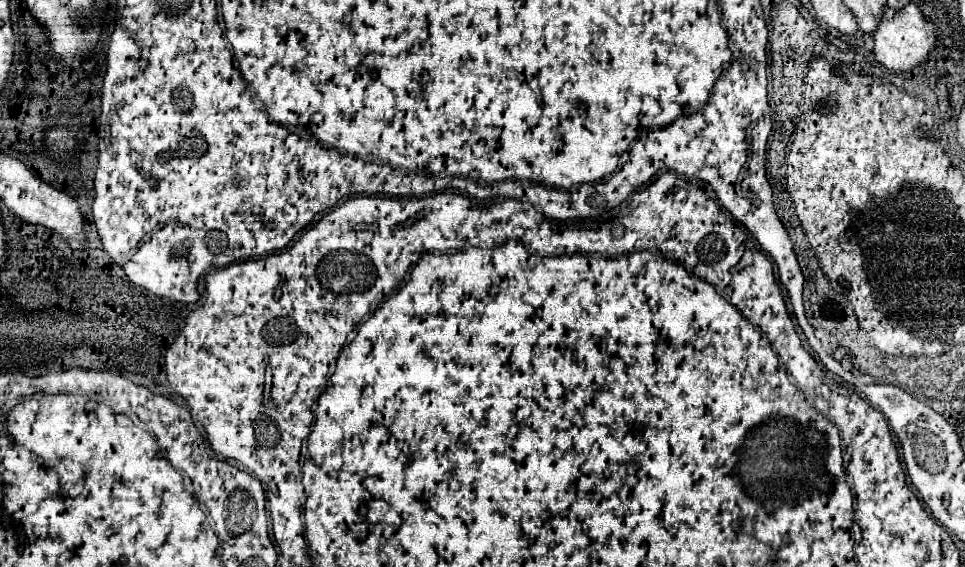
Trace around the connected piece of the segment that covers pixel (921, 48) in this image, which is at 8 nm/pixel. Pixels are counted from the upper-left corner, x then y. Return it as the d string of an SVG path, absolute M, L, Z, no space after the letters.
M911 2L901 10L885 8L881 24L871 34L871 38L873 38L873 54L879 64L883 64L887 70L907 72L927 60L935 44L935 26L927 22L925 16L921 14L921 8Z

